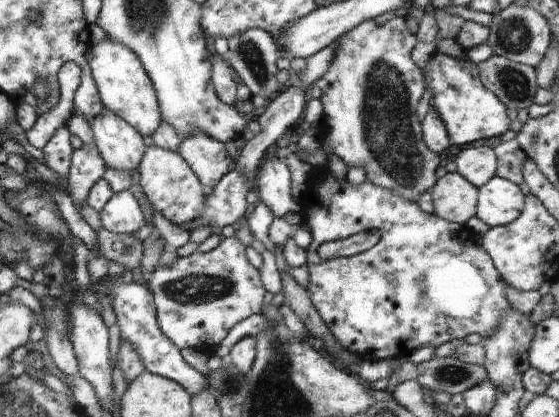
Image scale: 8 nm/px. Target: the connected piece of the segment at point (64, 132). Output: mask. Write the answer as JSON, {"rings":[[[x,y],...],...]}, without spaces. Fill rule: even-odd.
{"rings":[[[67,126],[59,127],[53,137],[47,141],[43,149],[43,164],[56,172],[61,180],[57,183],[57,189],[64,190],[67,175],[70,172],[73,147],[71,146],[71,131]]]}

